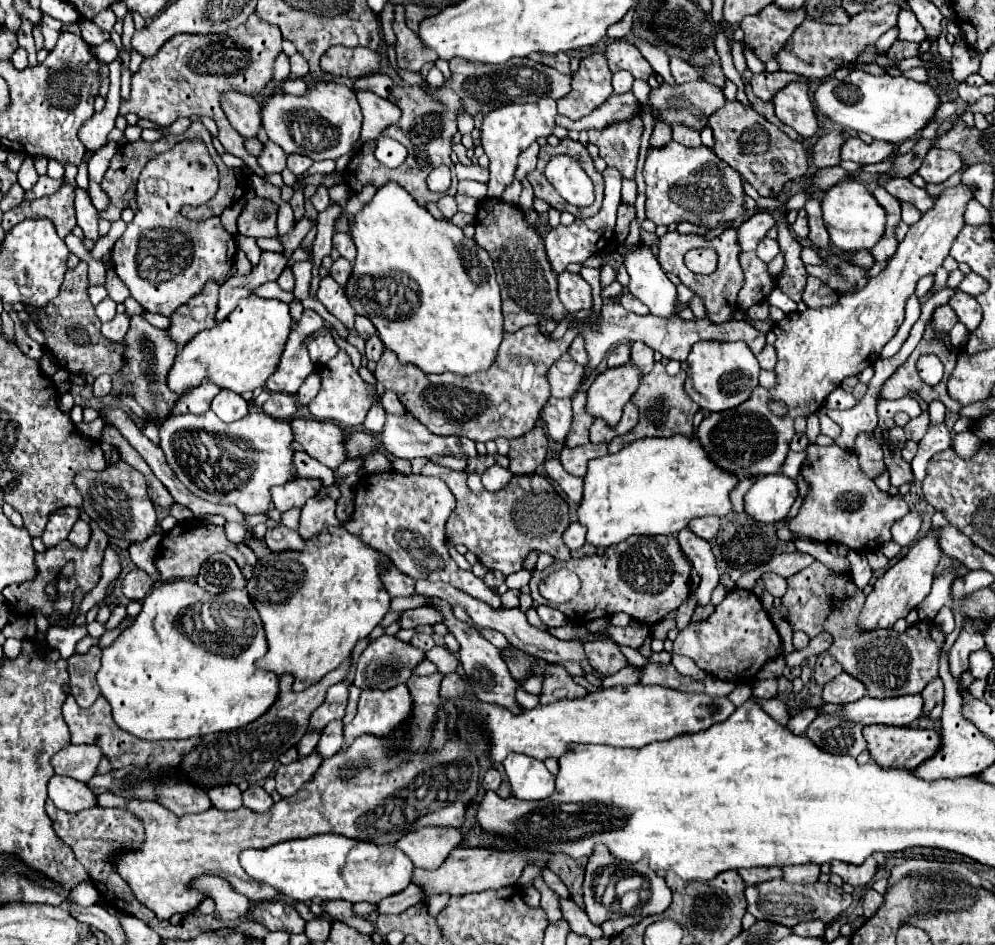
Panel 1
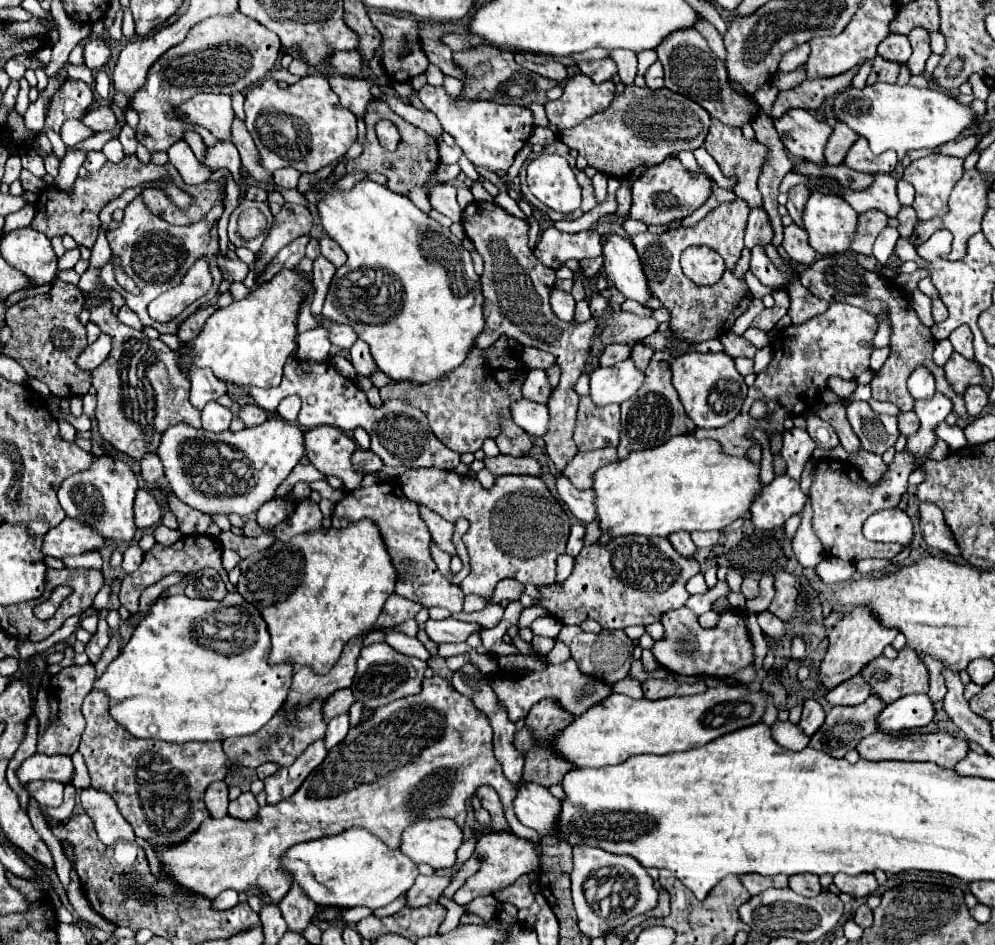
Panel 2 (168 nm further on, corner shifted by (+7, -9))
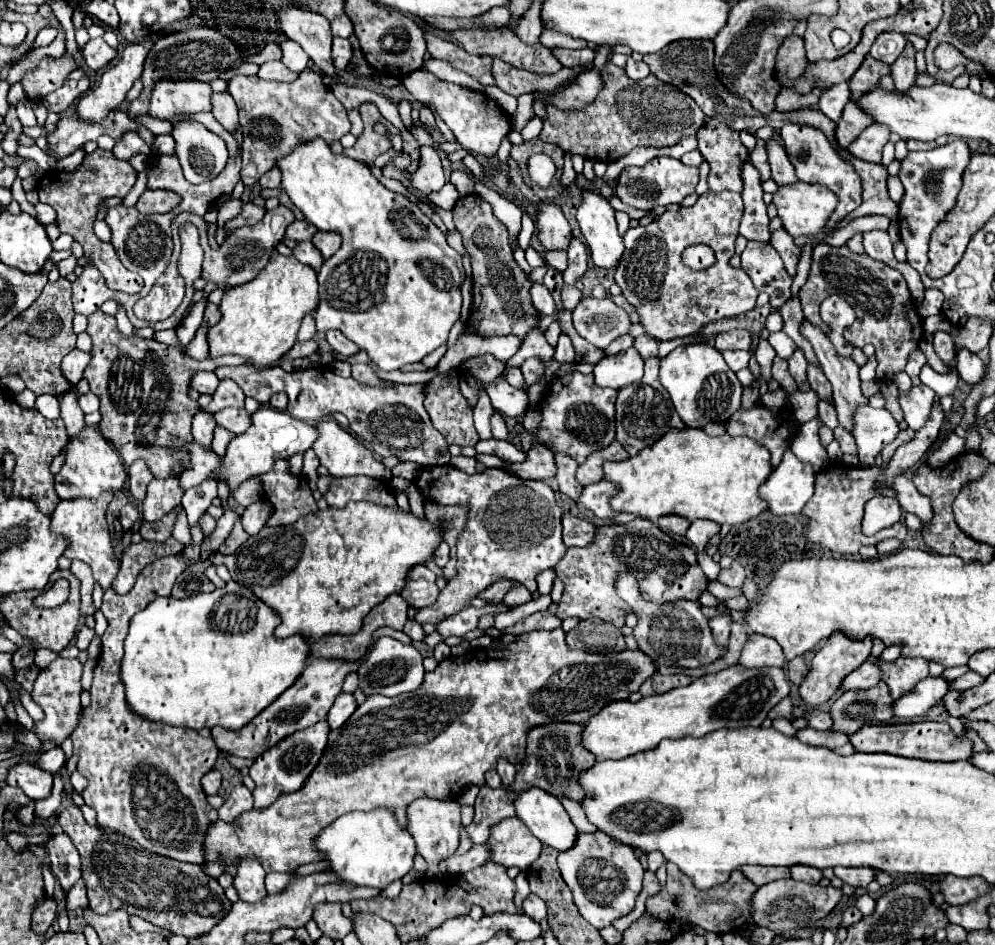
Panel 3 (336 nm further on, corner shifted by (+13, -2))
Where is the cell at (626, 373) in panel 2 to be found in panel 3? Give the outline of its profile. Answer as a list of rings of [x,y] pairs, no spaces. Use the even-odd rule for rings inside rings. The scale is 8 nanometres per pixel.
[[[629,348],[627,352],[605,356],[601,362],[597,362],[593,374],[595,374],[597,386],[621,390],[623,386],[629,386],[641,378],[643,358],[637,350]]]

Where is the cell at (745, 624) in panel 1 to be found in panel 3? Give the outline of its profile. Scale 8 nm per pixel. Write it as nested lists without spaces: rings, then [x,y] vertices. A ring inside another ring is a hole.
[[[631,572],[617,574],[615,588],[617,588],[617,594],[627,602],[629,610],[633,610],[633,614],[637,616],[637,626],[633,628],[635,642],[659,666],[663,664],[663,666],[697,668],[703,664],[711,664],[725,654],[725,650],[721,650],[713,642],[711,630],[707,626],[707,618],[703,616],[699,602],[679,600],[673,606],[671,606],[671,602],[665,602],[665,604],[651,602],[639,592],[639,584]]]

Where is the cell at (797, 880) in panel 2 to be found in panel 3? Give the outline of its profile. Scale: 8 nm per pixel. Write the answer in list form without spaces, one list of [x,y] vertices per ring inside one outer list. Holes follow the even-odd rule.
[[[793,866],[791,878],[801,880],[801,882],[809,882],[809,884],[817,884],[823,878],[823,874],[821,874],[821,870],[817,870],[813,866]]]

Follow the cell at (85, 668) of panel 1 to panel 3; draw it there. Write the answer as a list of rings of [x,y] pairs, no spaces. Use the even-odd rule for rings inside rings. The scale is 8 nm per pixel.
[[[55,658],[47,668],[43,668],[35,680],[33,686],[33,700],[43,708],[45,718],[41,722],[35,724],[35,734],[39,736],[41,742],[45,740],[55,740],[57,744],[61,744],[77,726],[77,712],[81,710],[81,672],[83,666],[77,658],[69,660],[69,658]]]

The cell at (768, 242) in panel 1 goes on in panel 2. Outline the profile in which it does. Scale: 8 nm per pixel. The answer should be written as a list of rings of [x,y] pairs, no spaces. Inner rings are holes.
[[[763,247],[751,249],[751,271],[753,275],[767,287],[777,289],[787,283],[787,277],[771,263],[771,259],[765,255]]]

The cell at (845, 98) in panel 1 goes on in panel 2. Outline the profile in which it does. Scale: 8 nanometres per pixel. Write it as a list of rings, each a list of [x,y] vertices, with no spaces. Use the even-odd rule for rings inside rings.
[[[875,83],[863,89],[847,87],[835,95],[833,115],[849,125],[859,137],[869,141],[875,155],[893,149],[903,157],[913,149],[935,149],[953,141],[965,127],[975,123],[975,113],[967,105],[959,105],[951,95],[937,89],[917,89],[911,85]]]

